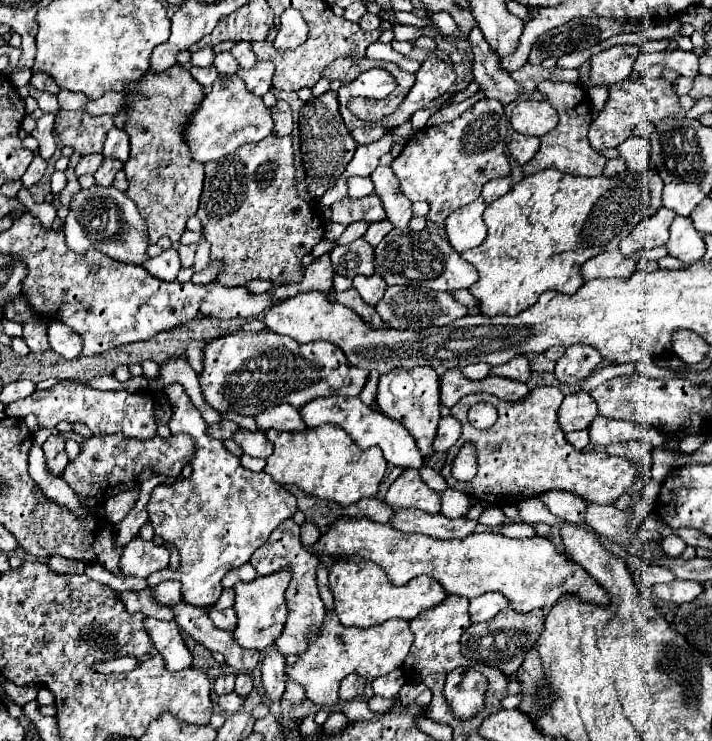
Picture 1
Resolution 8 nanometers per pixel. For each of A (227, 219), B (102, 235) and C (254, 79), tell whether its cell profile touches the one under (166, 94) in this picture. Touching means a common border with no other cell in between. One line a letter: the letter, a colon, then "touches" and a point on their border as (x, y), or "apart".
A: touches (202, 189)
B: touches (140, 215)
C: apart

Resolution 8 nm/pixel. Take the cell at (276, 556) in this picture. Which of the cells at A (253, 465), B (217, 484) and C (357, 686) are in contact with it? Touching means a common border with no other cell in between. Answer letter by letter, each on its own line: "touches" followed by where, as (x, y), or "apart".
A: apart
B: touches (268, 537)
C: apart

